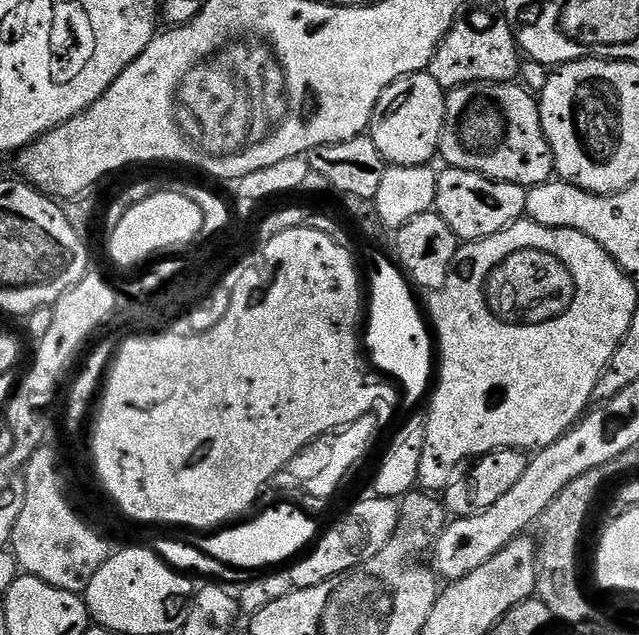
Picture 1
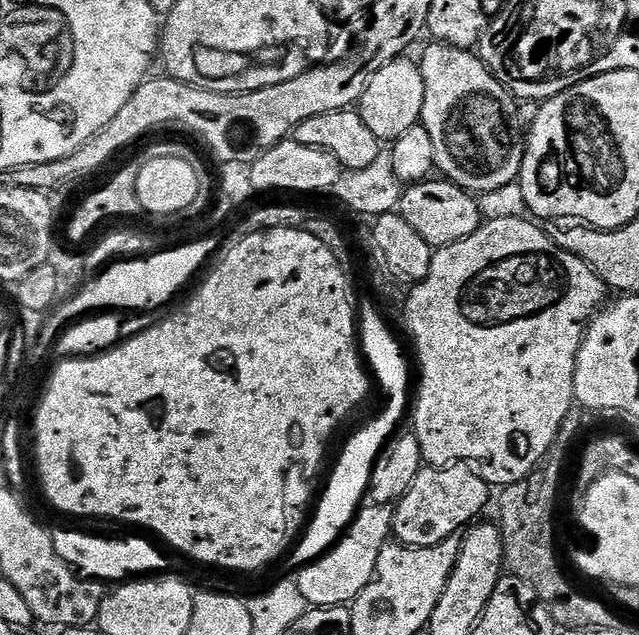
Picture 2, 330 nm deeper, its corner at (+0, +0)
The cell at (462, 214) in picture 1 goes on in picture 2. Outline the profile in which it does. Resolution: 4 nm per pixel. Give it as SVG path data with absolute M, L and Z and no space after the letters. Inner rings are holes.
M429 178L418 184L407 185L400 193L398 211L402 218L406 218L406 222L410 222L410 226L414 226L414 230L418 230L418 234L422 234L422 238L426 238L426 242L433 250L445 248L470 234L474 234L474 230L478 230L482 223L479 199L467 188L459 188L457 184L443 178Z

